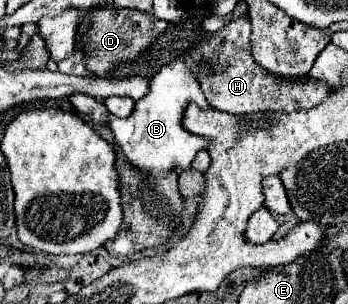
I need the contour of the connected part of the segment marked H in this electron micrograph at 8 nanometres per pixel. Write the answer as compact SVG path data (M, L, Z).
M248 17L232 19L224 29L214 33L208 41L200 41L188 55L196 61L194 73L202 85L206 101L218 111L232 115L248 115L258 111L278 111L292 113L300 109L310 109L328 97L328 85L316 79L282 79L268 73L254 63L250 55L250 25Z

